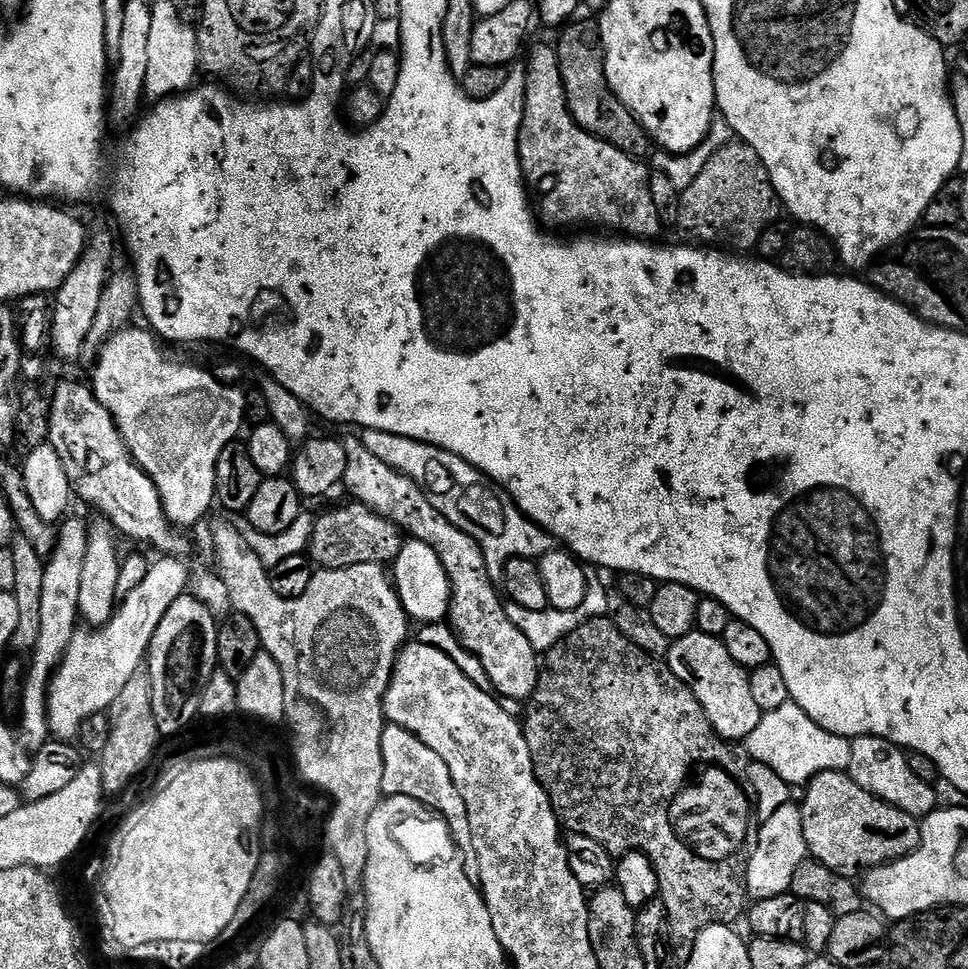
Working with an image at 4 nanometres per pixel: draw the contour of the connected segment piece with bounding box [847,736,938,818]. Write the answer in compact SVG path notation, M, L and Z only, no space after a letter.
M857 736L852 740L852 753L847 773L860 788L872 793L890 806L902 810L906 814L923 818L929 816L937 807L936 788L922 782L914 770L910 770L905 749L898 748L889 740L877 736Z

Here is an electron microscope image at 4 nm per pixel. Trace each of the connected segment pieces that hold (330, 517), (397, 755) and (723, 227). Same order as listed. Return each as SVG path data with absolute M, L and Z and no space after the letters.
M347 502L341 508L332 508L315 519L312 537L306 552L313 565L320 570L342 570L363 564L391 565L398 558L406 539L394 522L371 512L364 504Z
M388 724L382 734L382 790L385 797L414 798L417 805L425 804L426 807L433 808L428 810L447 824L448 835L460 851L460 861L464 864L466 878L470 878L472 884L479 885L478 854L474 850L474 834L470 834L470 818L466 814L466 806L458 794L458 788L450 778L446 762L442 762L442 758L438 758L438 754L434 754L434 750L426 746L426 742L396 724Z
M731 142L718 149L689 188L682 192L679 216L680 228L692 239L689 241L748 254L766 229L781 219L782 205L766 166L762 166L762 158L754 154L749 144Z

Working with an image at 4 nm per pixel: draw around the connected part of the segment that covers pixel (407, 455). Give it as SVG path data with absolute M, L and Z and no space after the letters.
M373 428L363 429L362 439L370 454L382 458L382 462L410 477L423 490L426 498L430 498L438 514L478 542L486 558L486 570L493 578L503 577L504 567L512 560L539 558L547 552L557 551L558 541L524 515L507 490L491 480L485 472L470 466L470 462L458 458L458 454Z

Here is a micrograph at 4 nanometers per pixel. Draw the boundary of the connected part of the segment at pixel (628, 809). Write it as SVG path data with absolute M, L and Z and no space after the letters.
M600 616L594 617L592 620L585 620L576 630L562 638L557 645L548 650L543 657L540 681L536 683L536 692L532 695L532 699L527 701L526 711L522 716L522 727L524 729L524 737L526 738L526 746L530 746L530 754L532 755L538 782L546 790L557 820L560 821L561 825L569 833L579 834L586 838L594 838L594 842L598 842L606 851L613 854L632 852L632 840L640 840L640 844L644 844L644 848L648 848L648 857L658 874L658 882L660 883L660 895L658 898L666 906L666 914L670 918L670 934L673 941L678 942L679 947L681 944L684 950L691 949L695 940L707 927L714 926L715 924L732 926L736 924L735 920L739 916L741 919L745 915L746 903L744 904L744 900L747 901L749 899L748 858L752 855L753 848L740 848L738 852L734 852L736 854L734 858L706 858L706 856L698 854L694 848L688 846L688 842L682 836L678 824L670 822L668 814L670 814L672 806L684 794L688 794L688 790L698 788L702 784L702 780L710 774L710 770L702 770L702 772L690 774L692 772L692 762L696 758L698 760L712 760L716 756L716 762L720 762L722 766L726 766L734 774L734 776L726 776L726 778L730 782L734 782L736 786L748 786L748 765L750 761L743 747L723 740L712 729L712 724L706 718L698 698L694 698L692 691L672 673L663 659L647 656L641 648L634 646L634 642L630 642L630 638L626 638L626 634L622 634L617 630L611 618Z

